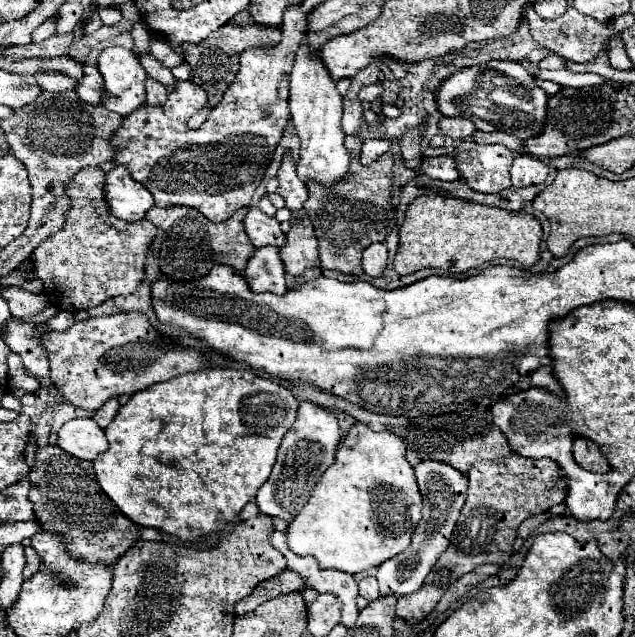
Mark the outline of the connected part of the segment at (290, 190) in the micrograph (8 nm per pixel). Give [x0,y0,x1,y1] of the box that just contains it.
[278,156,308,212]

